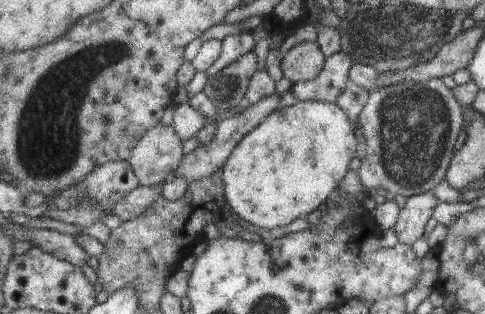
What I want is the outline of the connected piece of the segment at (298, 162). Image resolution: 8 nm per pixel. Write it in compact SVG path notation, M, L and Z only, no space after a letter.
M298 101L292 107L284 107L274 111L267 119L264 119L253 131L250 131L243 139L234 147L234 151L230 153L230 157L226 161L223 171L223 189L224 197L227 199L227 205L240 219L250 222L254 226L258 226L265 230L281 231L284 226L289 225L298 218L309 217L328 200L328 197L337 190L339 183L349 171L348 166L352 159L356 157L356 151L359 143L354 136L353 124L349 121L346 113L336 104L329 102L316 101Z

